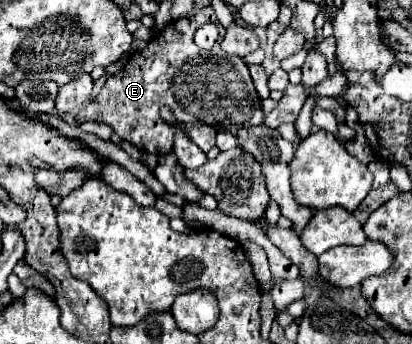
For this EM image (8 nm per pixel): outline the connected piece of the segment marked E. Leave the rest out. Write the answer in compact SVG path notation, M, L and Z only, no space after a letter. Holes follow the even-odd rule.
M177 20L152 36L148 46L136 50L118 74L108 76L100 94L78 114L78 122L106 122L122 140L156 156L172 152L178 128L182 128L202 152L208 152L218 132L236 134L240 128L262 124L262 102L252 84L248 66L242 58L222 52L220 42L210 50L198 48L194 44L194 30L198 26L200 22ZM162 106L172 108L178 128L160 120L158 112Z

